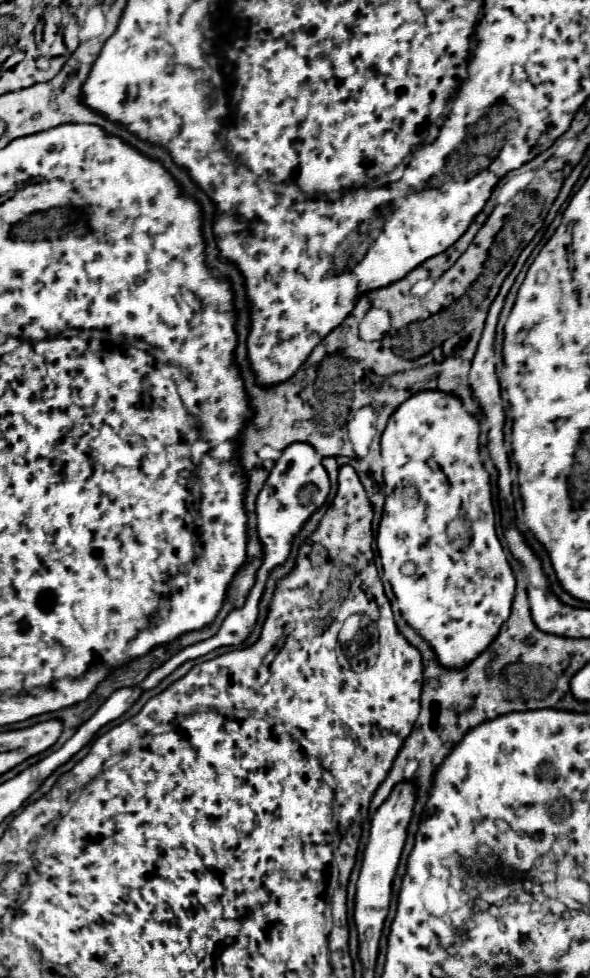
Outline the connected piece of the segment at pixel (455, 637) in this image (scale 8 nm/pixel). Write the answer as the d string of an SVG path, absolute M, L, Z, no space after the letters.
M418 392L416 396L408 398L388 420L388 426L384 430L380 440L380 458L384 463L384 493L385 503L383 515L378 526L377 535L374 535L376 550L378 550L384 570L384 578L390 580L394 593L391 607L396 622L396 612L404 616L410 628L414 628L434 650L436 660L440 666L448 670L460 670L466 668L472 660L476 660L498 636L502 624L510 616L510 606L514 598L516 580L512 574L512 568L508 564L508 558L502 550L502 544L498 542L496 530L494 530L494 508L492 508L492 494L490 494L490 478L480 462L478 452L478 422L468 414L464 404L456 400L456 396L448 396L446 392Z

